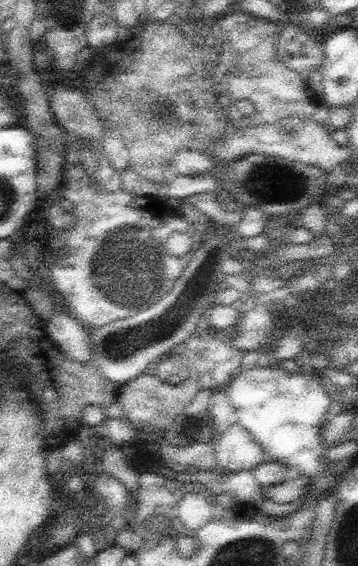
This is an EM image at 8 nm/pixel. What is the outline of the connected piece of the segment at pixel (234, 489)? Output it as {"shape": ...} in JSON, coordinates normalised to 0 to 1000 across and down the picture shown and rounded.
{"shape":[[[550,830],[545,836],[514,832],[492,845],[506,855],[536,852],[570,853],[589,860],[603,876],[631,871],[654,878],[654,890],[684,889],[721,894],[749,882],[732,875],[732,859],[715,850],[707,830],[670,830],[609,839],[595,832]]]}

